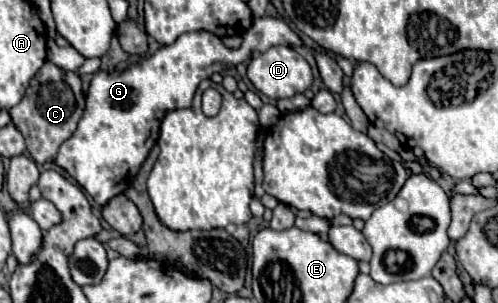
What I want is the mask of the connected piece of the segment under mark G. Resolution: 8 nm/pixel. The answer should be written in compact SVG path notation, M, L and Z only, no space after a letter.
M260 17L246 31L240 49L228 49L216 35L208 31L184 33L172 45L160 47L156 53L142 57L124 71L94 73L86 91L86 109L74 135L62 143L54 163L62 167L98 205L106 205L112 197L130 187L138 167L148 157L160 131L160 121L172 109L192 105L200 81L214 73L226 73L246 61L252 51L266 51L274 45L302 47L304 41L282 21Z

